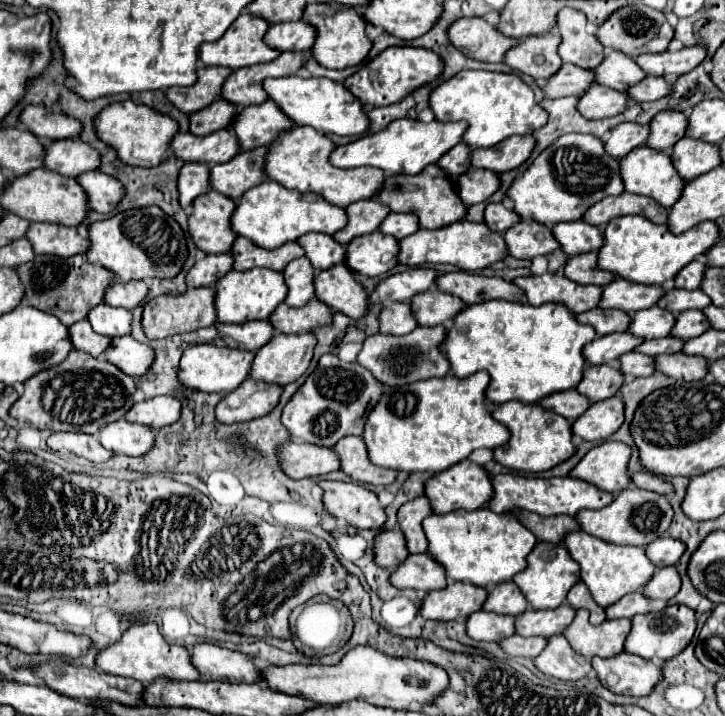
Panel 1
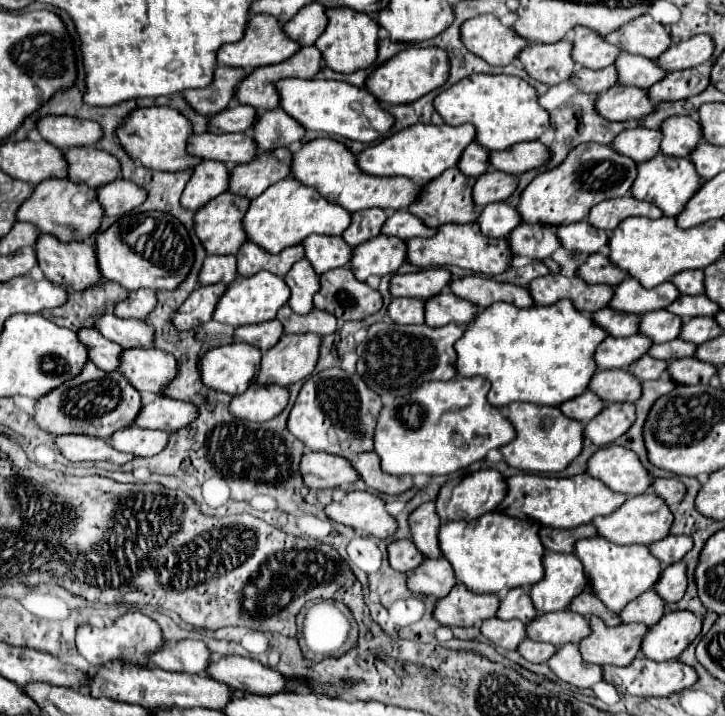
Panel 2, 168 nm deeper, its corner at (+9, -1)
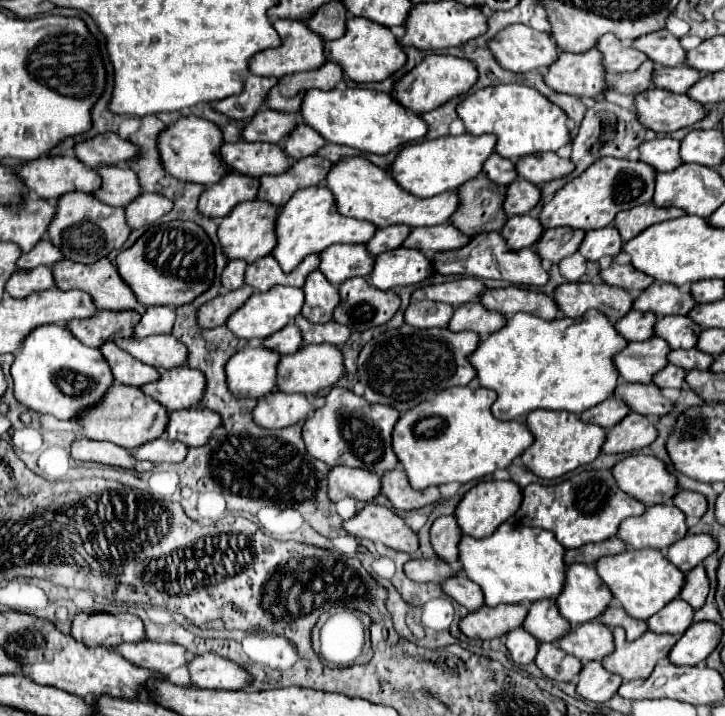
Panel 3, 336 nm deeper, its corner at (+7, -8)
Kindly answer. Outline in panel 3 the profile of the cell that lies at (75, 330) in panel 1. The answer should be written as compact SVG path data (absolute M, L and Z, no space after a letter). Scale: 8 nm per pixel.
M103 344L99 352L105 356L109 362L109 368L115 376L117 384L127 384L127 386L143 386L159 378L157 370L153 366L143 364L141 360L133 358L131 354L119 350L115 344Z

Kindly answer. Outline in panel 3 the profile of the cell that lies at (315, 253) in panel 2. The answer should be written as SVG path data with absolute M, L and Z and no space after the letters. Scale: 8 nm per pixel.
M335 244L333 248L325 248L319 256L319 270L333 286L355 276L367 276L375 260L375 256L371 256L361 244Z

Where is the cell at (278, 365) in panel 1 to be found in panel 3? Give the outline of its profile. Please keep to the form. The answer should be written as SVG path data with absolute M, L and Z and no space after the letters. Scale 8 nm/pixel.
M305 344L295 354L285 354L277 366L277 390L287 394L315 394L321 388L333 386L343 376L343 358L337 346Z

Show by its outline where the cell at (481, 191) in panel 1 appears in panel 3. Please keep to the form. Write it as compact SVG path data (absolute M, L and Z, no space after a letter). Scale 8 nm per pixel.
M517 178L513 184L507 186L507 196L503 200L503 212L507 216L515 214L527 214L541 198L541 192L535 184Z

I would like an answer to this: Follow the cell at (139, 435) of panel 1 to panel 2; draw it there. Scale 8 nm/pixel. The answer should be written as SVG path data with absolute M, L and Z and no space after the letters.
M131 425L131 429L121 429L115 433L115 437L109 437L111 445L123 453L139 455L139 457L151 457L161 453L169 443L167 431L151 431L141 429L137 425Z

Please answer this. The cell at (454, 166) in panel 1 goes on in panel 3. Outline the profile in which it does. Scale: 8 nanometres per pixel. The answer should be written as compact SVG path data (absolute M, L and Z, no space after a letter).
M493 152L493 156L489 156L489 160L485 160L481 172L483 172L489 180L493 180L495 184L501 184L501 186L511 184L511 182L517 178L517 172L515 172L513 162L507 160L507 158L501 158L501 156L495 154L495 152Z

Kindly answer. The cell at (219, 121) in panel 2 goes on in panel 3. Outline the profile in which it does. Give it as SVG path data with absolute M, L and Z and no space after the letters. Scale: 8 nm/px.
M263 108L241 128L241 140L247 142L281 142L297 124L297 116Z

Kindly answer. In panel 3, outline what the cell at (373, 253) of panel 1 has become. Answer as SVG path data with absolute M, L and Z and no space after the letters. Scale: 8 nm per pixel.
M395 248L377 256L377 268L367 276L367 282L379 290L397 290L401 286L419 284L427 278L431 260L413 248Z

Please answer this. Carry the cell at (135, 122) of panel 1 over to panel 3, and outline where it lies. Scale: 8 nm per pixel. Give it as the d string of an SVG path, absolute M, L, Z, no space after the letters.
M187 116L179 118L175 124L167 126L157 134L157 148L161 156L161 164L165 164L167 172L173 172L177 180L185 182L197 182L197 184L213 184L217 182L225 172L227 166L223 164L219 156L219 146L223 144L221 140L221 130L203 118L197 116Z

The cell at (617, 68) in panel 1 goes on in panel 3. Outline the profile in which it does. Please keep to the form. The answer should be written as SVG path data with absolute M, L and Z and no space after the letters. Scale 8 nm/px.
M657 66L653 70L653 86L667 88L669 92L677 92L677 94L685 94L699 78L701 78L701 72L689 66L675 66L675 68Z

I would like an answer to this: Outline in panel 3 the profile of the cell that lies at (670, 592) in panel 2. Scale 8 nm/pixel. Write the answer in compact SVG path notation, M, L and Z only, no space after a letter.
M699 564L685 576L685 588L681 588L681 600L685 600L693 610L701 608L705 602L705 596L709 592L709 582L705 576L705 568Z

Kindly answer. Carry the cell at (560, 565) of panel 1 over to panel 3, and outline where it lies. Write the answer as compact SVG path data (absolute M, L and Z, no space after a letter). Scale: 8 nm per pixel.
M571 564L567 566L565 586L555 598L555 604L571 626L595 620L609 604L613 596L601 582L593 566Z

